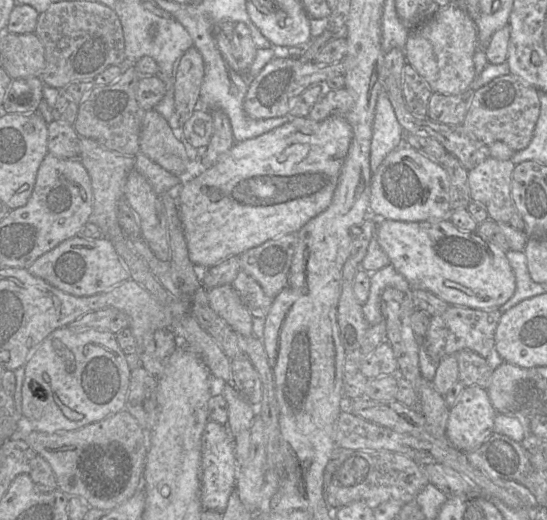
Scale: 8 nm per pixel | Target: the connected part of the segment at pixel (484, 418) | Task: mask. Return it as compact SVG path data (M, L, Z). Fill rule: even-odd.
M465 387L456 404L449 409L447 440L462 452L476 450L494 433L496 414L486 389Z

